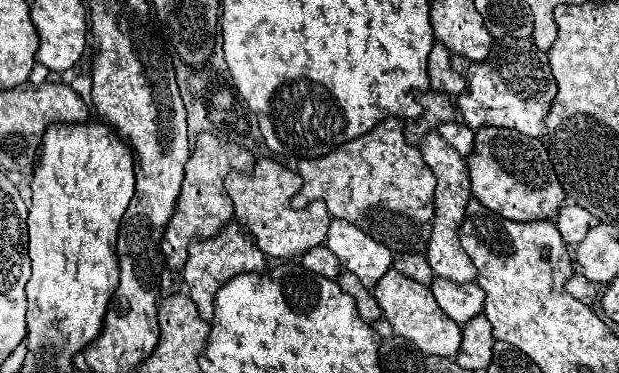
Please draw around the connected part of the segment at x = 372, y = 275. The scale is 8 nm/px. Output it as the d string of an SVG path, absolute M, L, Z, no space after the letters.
M333 218L331 220L331 226L327 230L327 248L339 258L341 266L353 274L359 276L361 284L367 288L367 290L373 290L375 284L379 282L379 278L389 270L391 262L393 262L393 256L389 252L387 246L375 242L373 238L369 238L365 232L361 232L357 226L345 222L345 220L337 220Z

